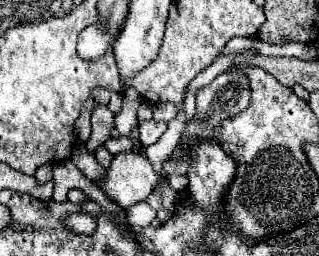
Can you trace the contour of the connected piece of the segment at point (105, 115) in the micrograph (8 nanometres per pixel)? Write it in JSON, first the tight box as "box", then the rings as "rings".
{"box":[85,103,113,153],"rings":[[[97,103],[97,105],[93,107],[91,127],[93,127],[93,131],[91,131],[91,137],[89,137],[87,145],[85,145],[89,153],[93,153],[99,145],[103,145],[103,143],[109,139],[109,133],[111,133],[111,129],[113,129],[113,113],[109,111],[107,105]]]}

